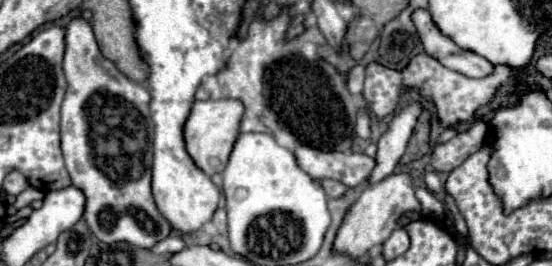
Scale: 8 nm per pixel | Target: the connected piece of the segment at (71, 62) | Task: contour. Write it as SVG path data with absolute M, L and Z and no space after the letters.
M72 19L66 27L64 75L68 91L62 103L62 153L72 185L84 189L84 221L102 243L126 241L140 249L152 249L170 237L172 225L160 215L150 191L152 167L152 119L148 117L148 89L144 83L122 75L106 59L84 19Z

